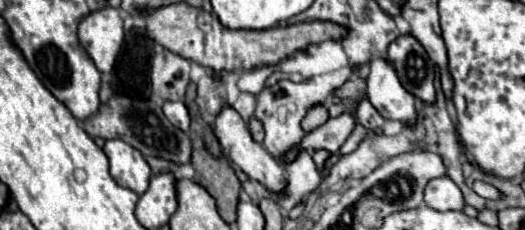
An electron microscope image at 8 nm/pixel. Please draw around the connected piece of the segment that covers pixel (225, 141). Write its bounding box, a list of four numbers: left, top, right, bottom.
[215,107,287,195]

